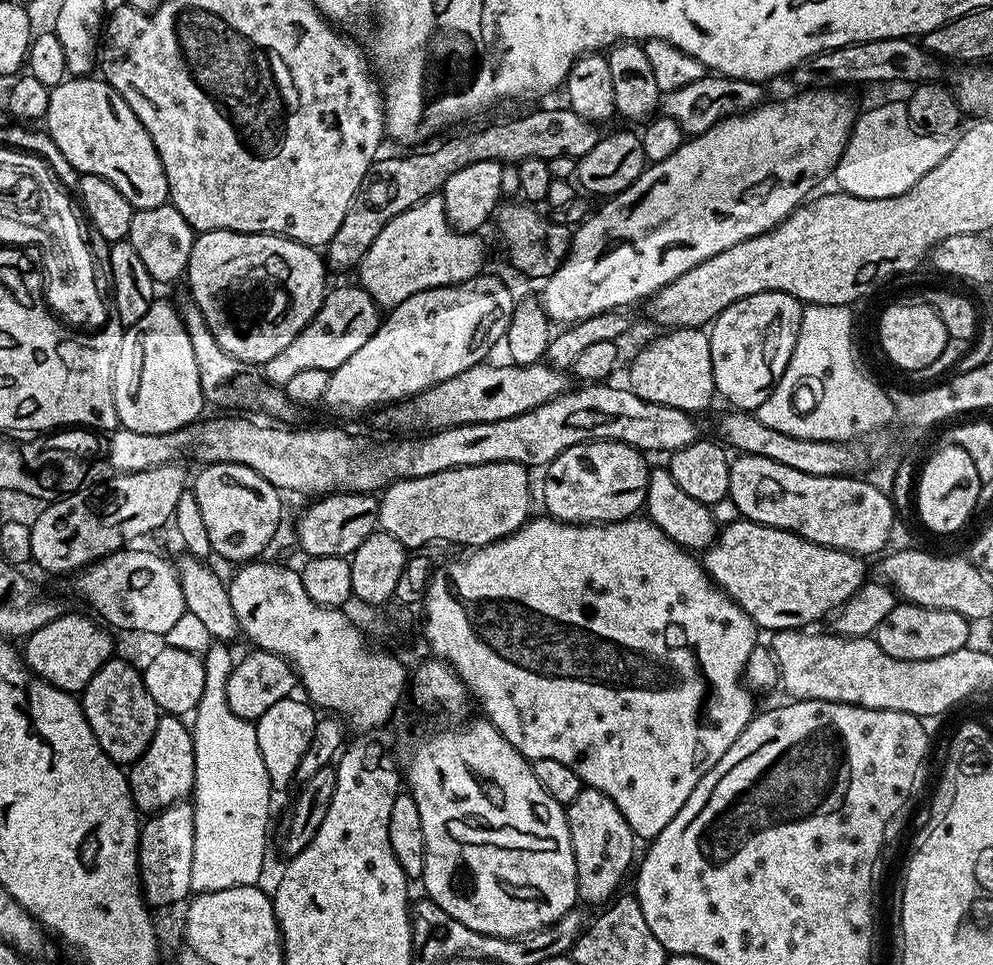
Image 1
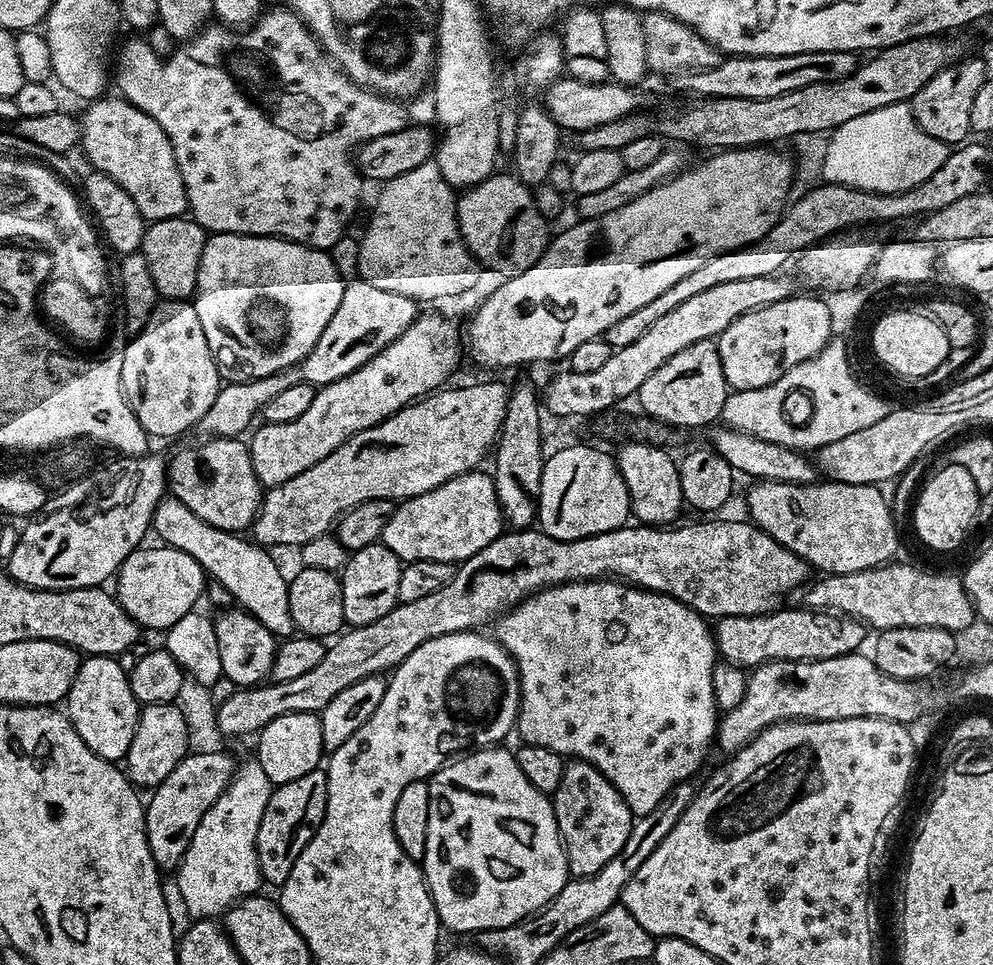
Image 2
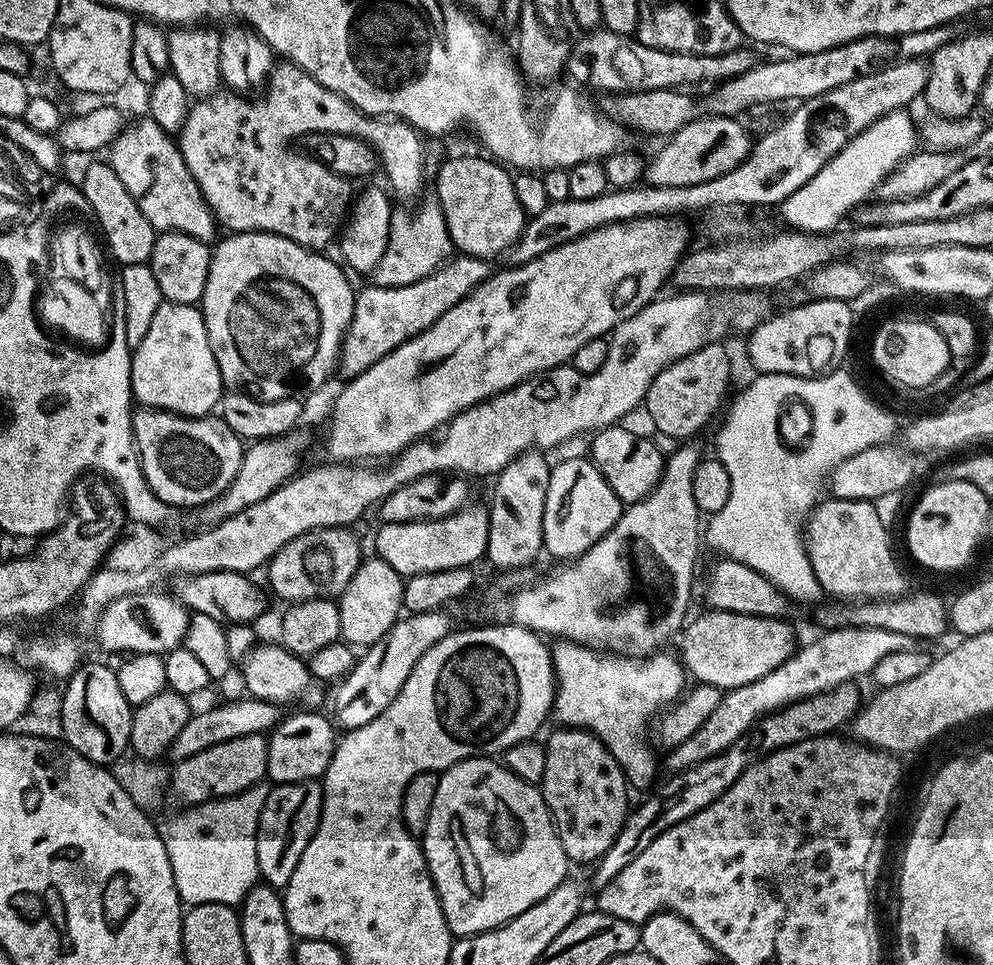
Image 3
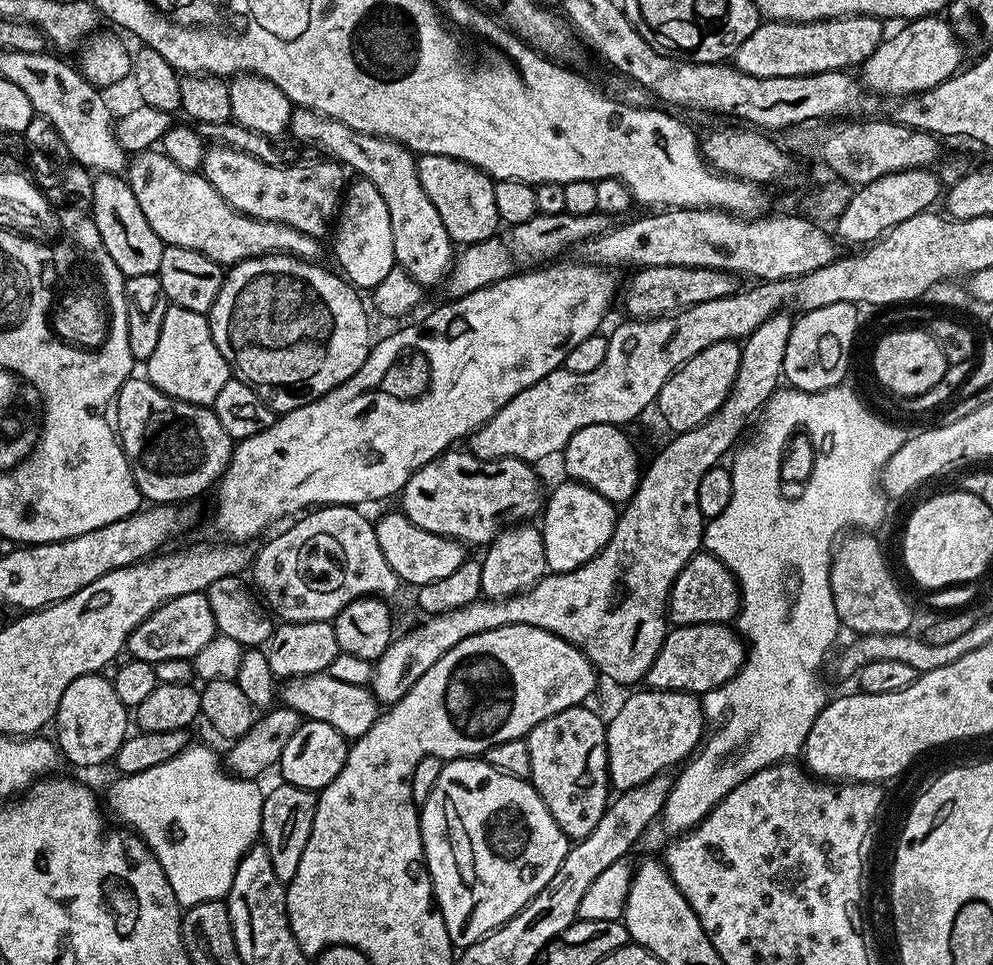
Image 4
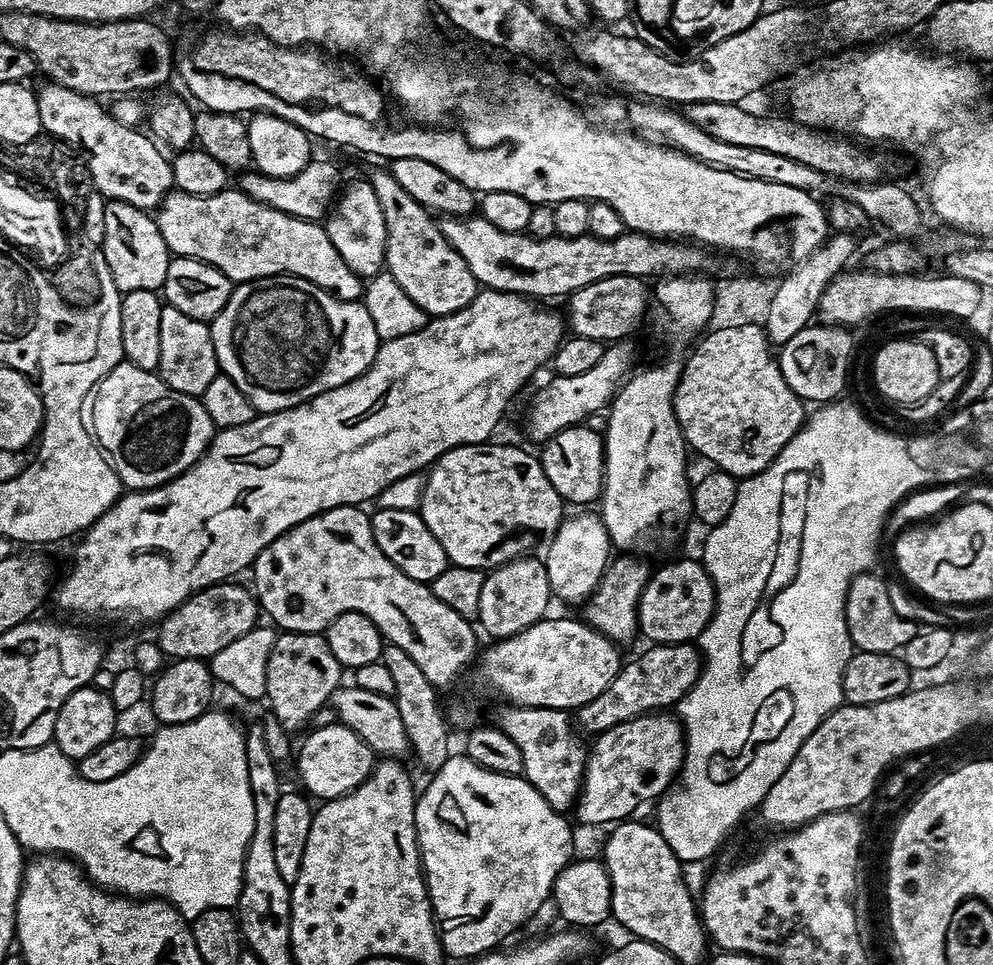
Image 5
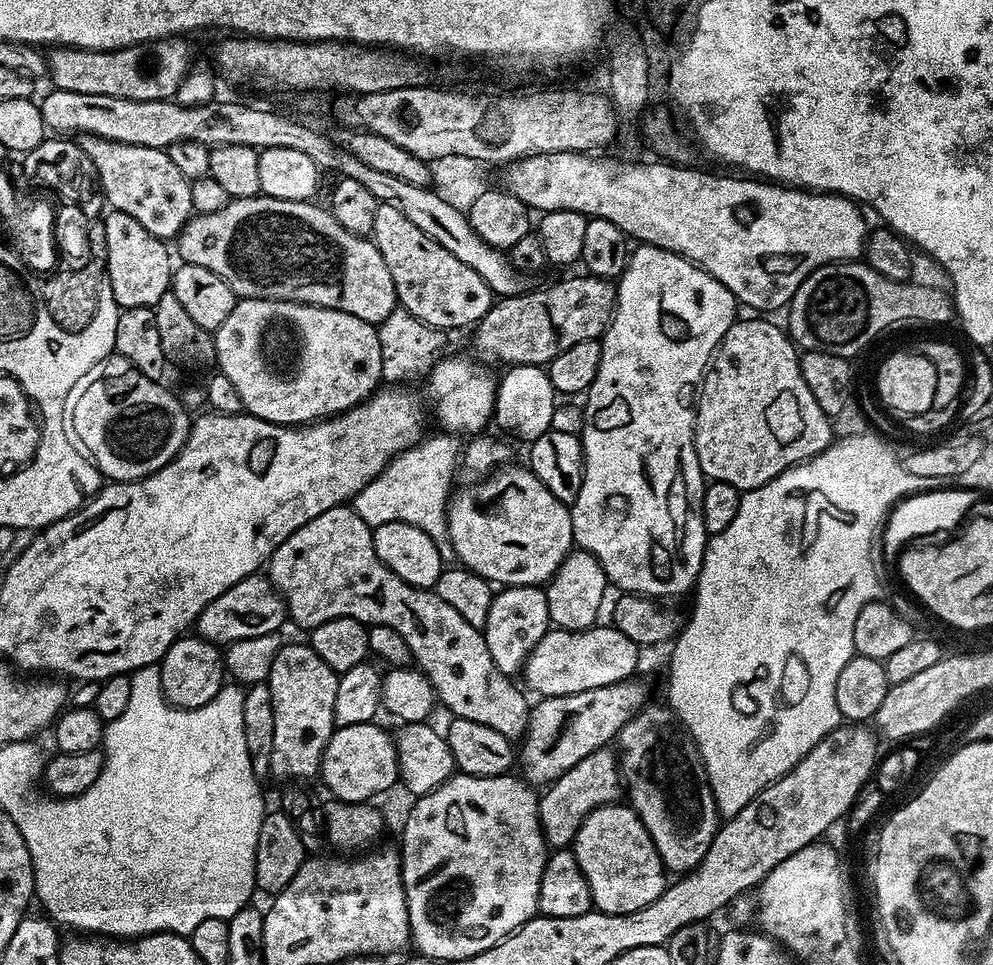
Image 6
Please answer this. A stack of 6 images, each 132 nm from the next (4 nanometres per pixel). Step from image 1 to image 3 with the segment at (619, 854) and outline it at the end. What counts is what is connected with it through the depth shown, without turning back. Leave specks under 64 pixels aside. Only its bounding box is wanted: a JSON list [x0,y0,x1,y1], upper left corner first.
[538,726,630,865]

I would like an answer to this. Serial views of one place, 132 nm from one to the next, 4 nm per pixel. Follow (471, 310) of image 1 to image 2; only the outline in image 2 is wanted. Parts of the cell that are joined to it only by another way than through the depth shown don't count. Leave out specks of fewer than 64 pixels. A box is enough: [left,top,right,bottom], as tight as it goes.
[250,312,462,489]

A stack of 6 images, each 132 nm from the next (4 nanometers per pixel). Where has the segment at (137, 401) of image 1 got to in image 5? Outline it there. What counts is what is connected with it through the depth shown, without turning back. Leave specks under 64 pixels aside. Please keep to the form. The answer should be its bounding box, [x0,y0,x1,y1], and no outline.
[158,306,221,397]

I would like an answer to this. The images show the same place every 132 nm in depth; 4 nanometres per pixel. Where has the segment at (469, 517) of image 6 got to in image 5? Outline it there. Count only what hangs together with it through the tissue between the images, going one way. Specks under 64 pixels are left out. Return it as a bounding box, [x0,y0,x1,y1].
[418,443,566,570]

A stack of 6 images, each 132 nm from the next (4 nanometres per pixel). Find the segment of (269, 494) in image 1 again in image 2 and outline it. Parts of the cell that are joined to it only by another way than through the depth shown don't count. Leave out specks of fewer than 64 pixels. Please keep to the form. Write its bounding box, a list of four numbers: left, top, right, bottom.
[167,436,262,534]

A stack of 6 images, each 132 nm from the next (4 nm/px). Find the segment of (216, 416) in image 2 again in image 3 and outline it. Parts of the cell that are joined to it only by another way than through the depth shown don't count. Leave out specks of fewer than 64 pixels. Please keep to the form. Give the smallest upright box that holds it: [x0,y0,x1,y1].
[339,254,489,378]

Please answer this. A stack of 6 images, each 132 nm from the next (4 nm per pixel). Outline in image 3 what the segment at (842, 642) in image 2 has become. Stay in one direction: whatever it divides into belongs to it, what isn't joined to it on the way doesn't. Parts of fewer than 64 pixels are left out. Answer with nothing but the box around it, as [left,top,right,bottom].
[678,610,798,690]

